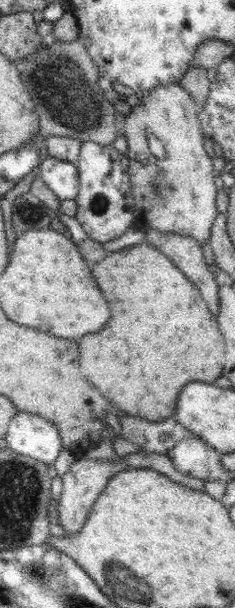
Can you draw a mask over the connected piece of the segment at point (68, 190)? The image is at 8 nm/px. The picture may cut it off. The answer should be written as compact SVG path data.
M46 154L39 163L39 178L61 199L76 199L79 192L78 170L75 164Z

